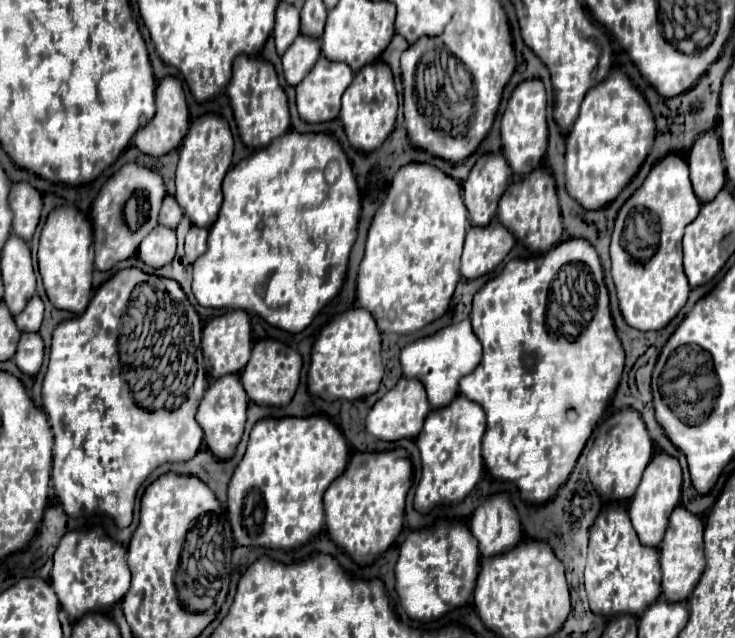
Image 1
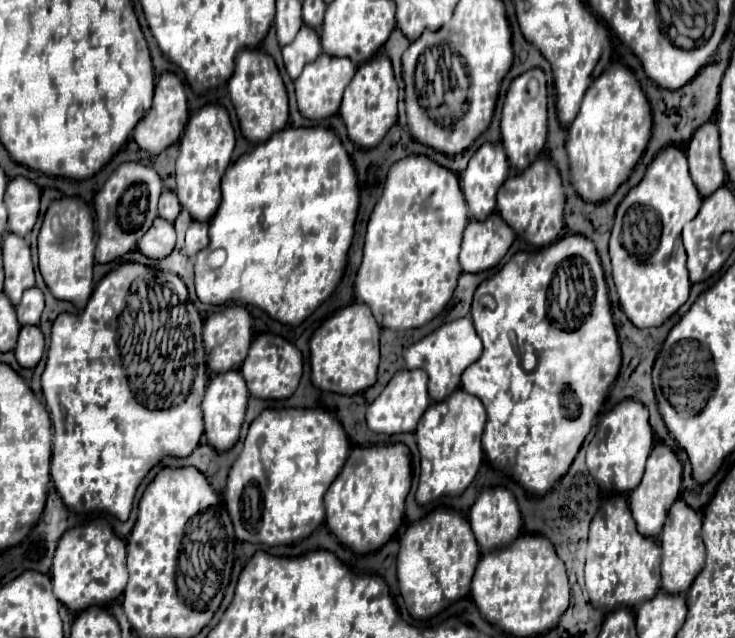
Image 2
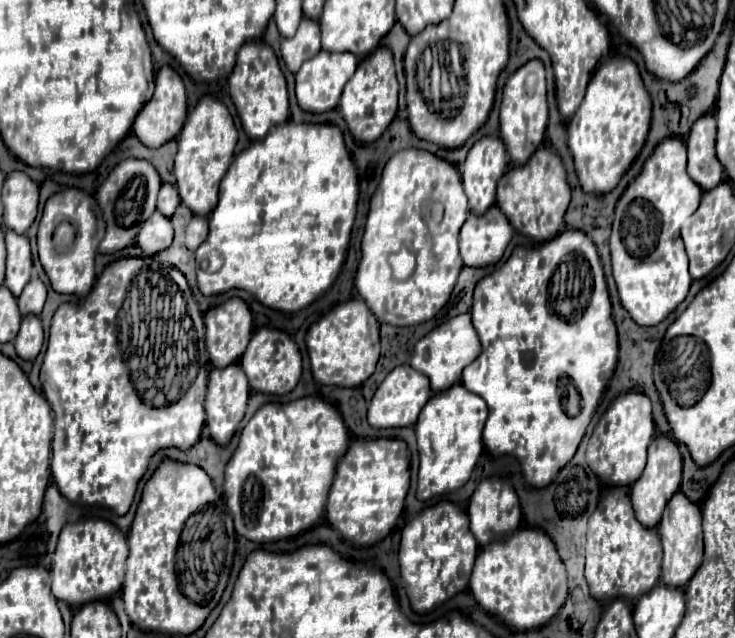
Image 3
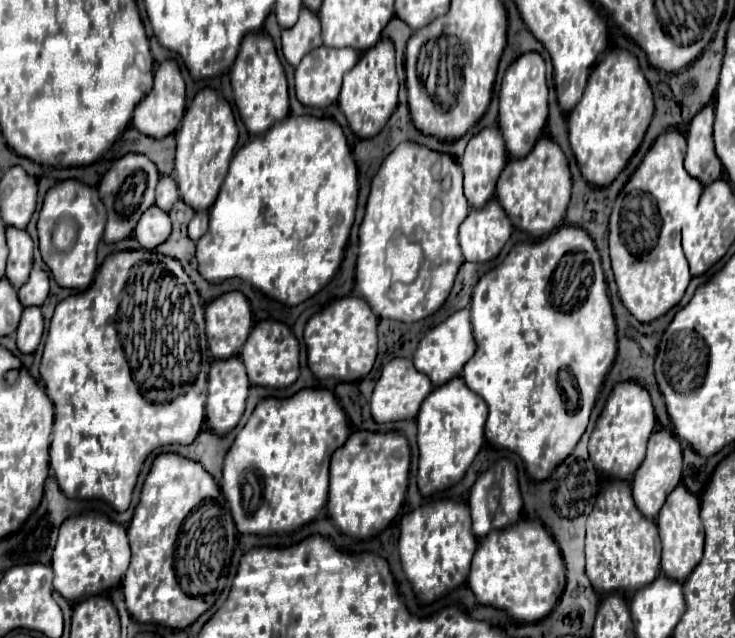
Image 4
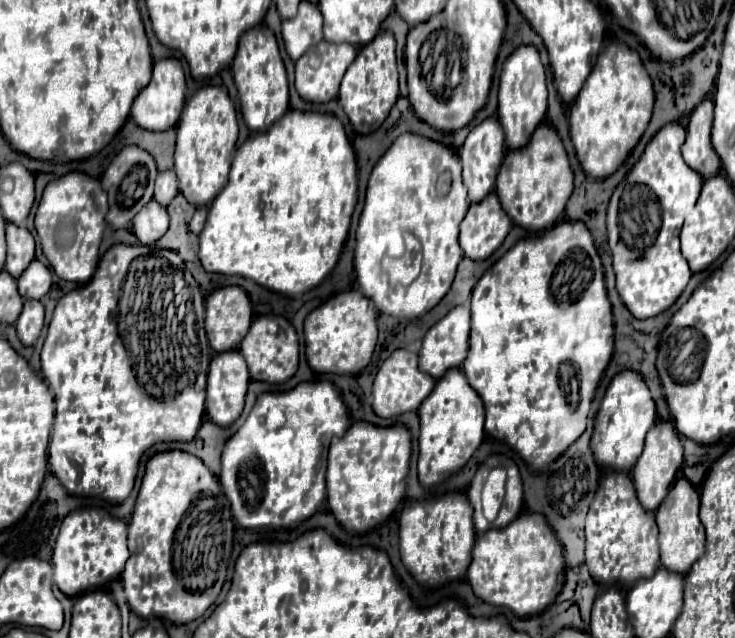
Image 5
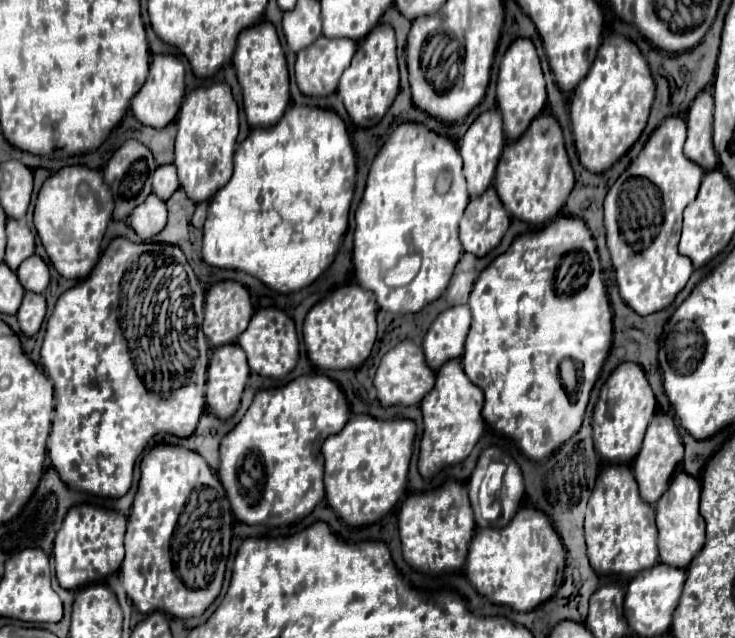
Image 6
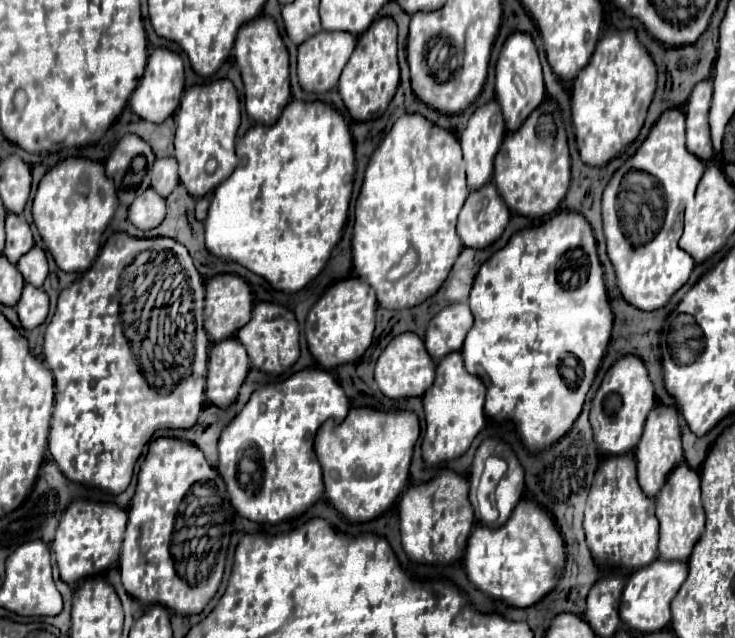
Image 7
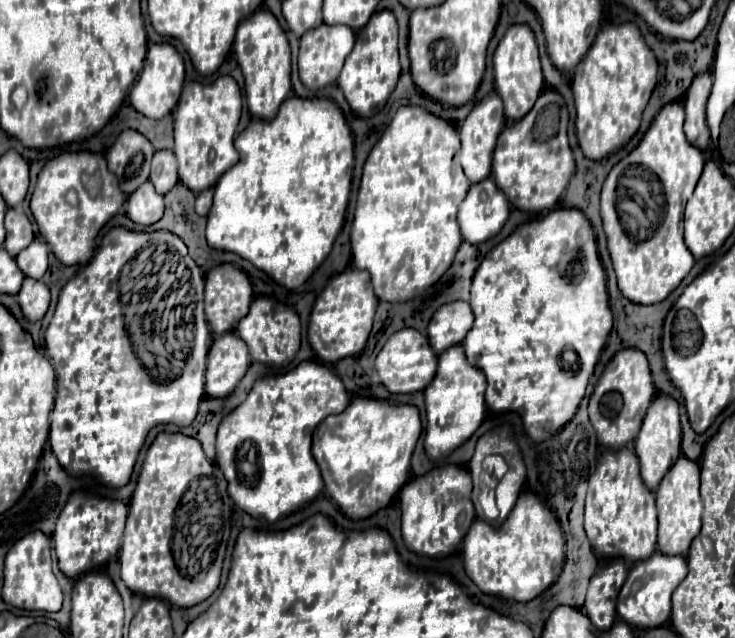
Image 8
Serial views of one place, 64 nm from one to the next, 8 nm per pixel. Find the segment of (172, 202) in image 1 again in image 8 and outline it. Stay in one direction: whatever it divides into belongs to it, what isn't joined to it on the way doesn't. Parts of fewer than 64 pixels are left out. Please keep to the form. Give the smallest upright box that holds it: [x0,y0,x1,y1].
[150,150,178,194]

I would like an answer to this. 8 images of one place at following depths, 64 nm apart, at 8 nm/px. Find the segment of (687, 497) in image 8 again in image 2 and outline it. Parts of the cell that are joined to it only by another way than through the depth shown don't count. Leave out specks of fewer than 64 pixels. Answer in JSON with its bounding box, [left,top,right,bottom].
[660,498,704,594]

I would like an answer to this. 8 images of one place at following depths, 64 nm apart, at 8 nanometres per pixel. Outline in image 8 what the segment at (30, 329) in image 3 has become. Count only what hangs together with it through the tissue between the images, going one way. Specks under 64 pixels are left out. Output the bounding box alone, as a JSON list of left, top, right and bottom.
[18,276,50,322]

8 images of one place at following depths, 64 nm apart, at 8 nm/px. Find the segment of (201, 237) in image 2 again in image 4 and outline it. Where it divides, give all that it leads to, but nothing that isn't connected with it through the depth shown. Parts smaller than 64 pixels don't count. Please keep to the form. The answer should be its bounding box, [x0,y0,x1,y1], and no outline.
[188,210,208,240]

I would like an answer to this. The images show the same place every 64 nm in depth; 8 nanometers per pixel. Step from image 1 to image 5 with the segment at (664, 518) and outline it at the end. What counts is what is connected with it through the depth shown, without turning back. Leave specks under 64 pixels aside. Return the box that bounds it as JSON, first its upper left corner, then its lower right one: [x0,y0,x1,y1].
[632,420,682,510]

